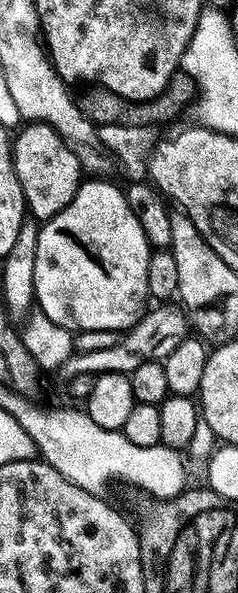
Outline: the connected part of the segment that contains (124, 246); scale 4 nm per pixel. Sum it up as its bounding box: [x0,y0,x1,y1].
[34,180,150,331]

